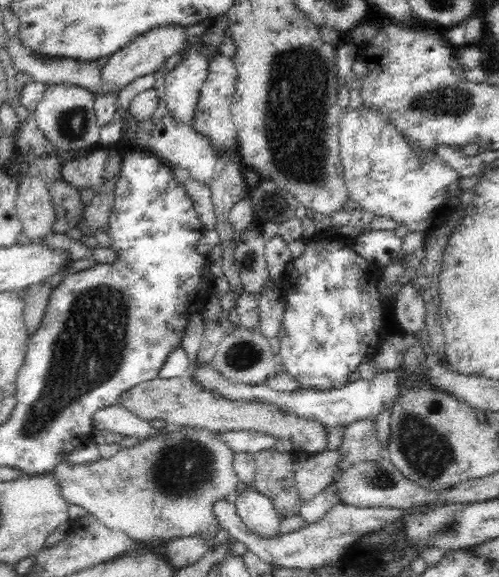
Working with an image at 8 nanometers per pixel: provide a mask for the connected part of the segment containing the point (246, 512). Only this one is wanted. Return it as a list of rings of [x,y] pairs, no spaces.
[[[253,484],[237,498],[232,498],[242,522],[251,532],[262,538],[277,538],[280,535],[281,519],[269,497],[261,494]]]

